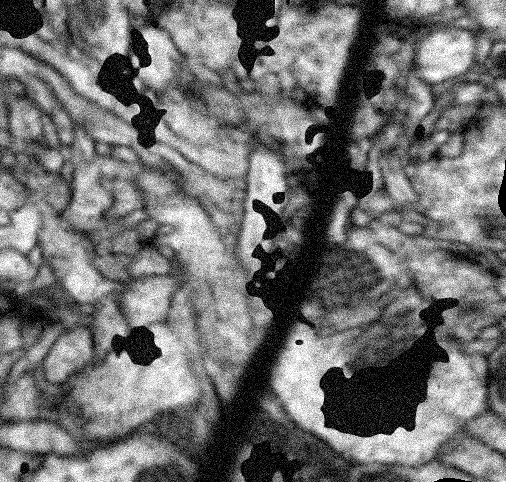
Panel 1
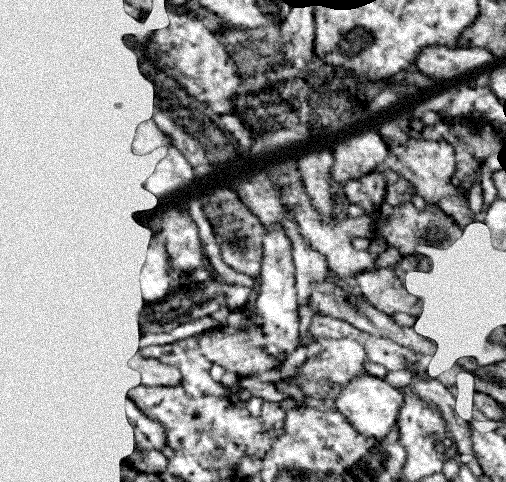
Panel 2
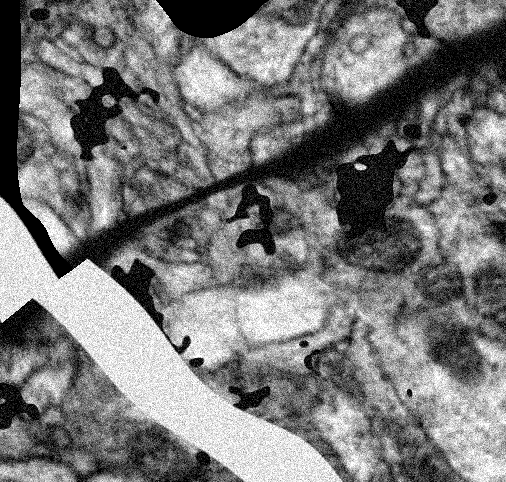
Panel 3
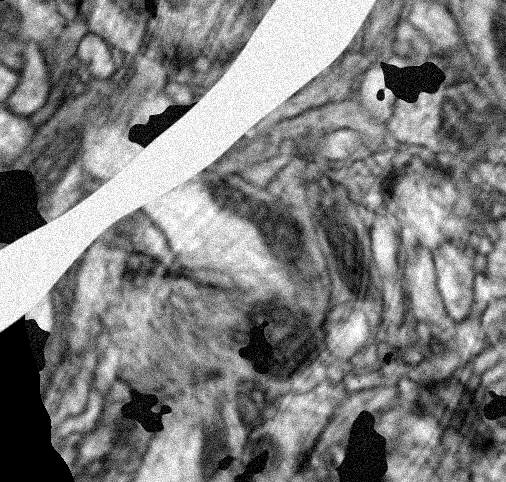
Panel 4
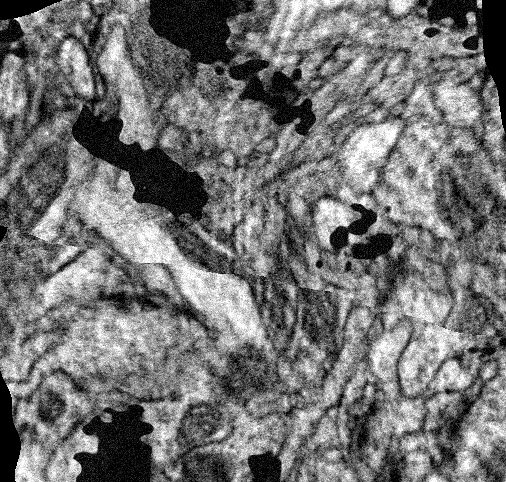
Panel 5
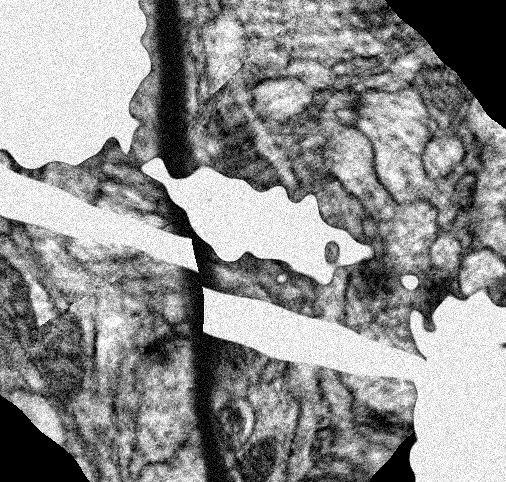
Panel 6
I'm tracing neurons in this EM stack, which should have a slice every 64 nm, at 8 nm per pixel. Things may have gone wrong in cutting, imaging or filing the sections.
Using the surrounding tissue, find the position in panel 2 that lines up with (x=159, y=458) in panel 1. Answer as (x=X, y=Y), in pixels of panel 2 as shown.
(x=359, y=66)

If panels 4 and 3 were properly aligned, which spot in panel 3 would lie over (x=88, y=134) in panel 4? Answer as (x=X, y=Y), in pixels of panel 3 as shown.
(x=133, y=413)

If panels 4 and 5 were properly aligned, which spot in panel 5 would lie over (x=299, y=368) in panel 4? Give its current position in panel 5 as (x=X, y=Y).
(x=255, y=395)

